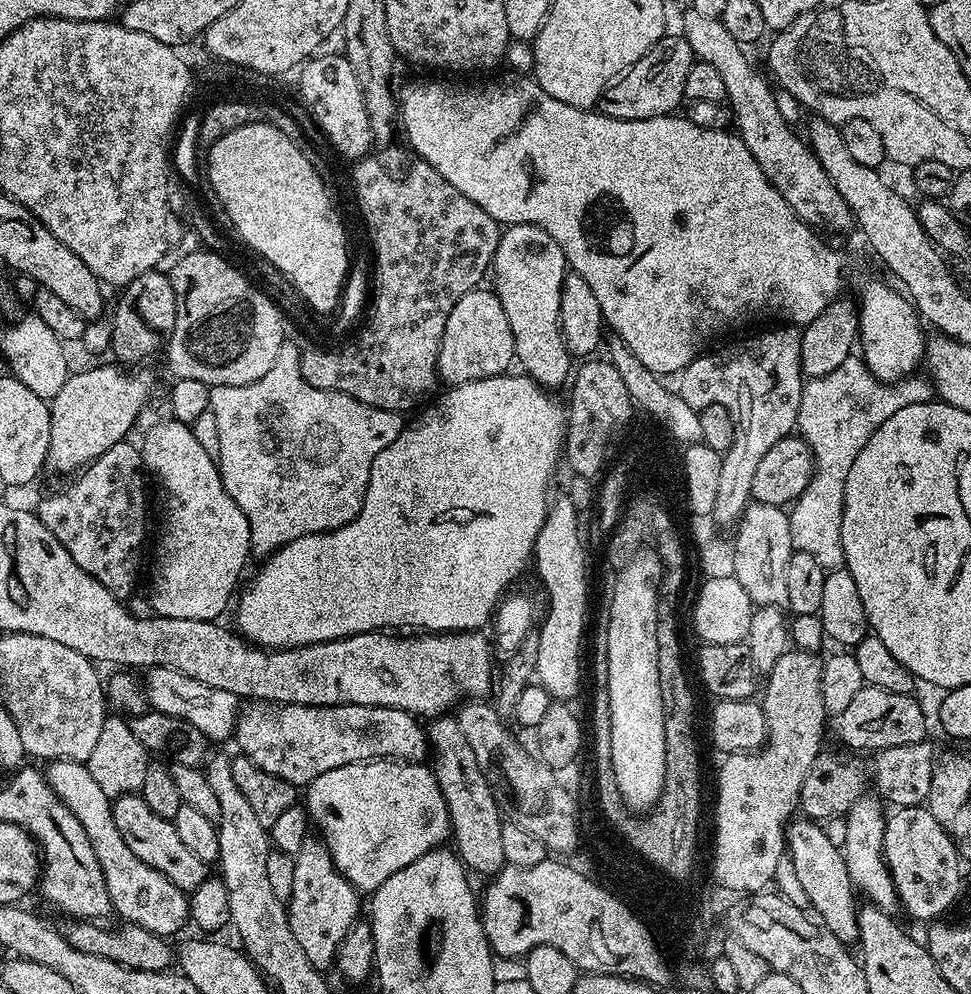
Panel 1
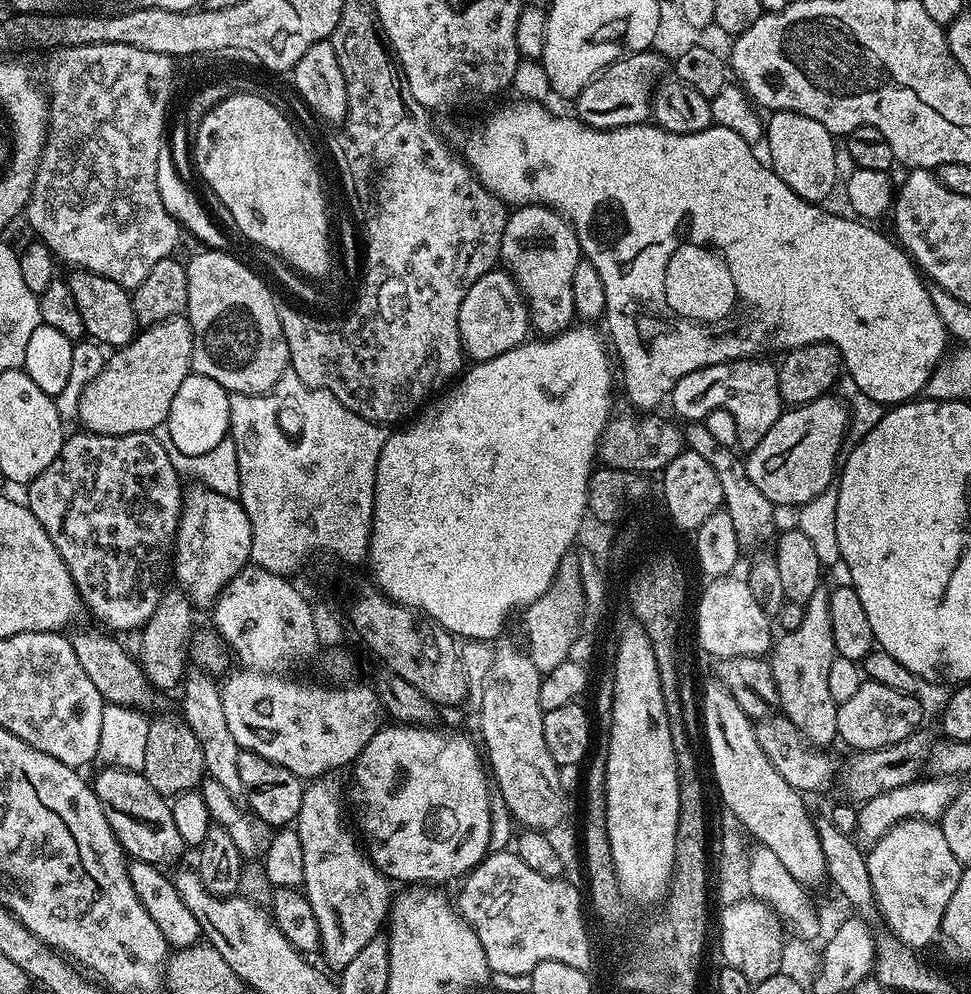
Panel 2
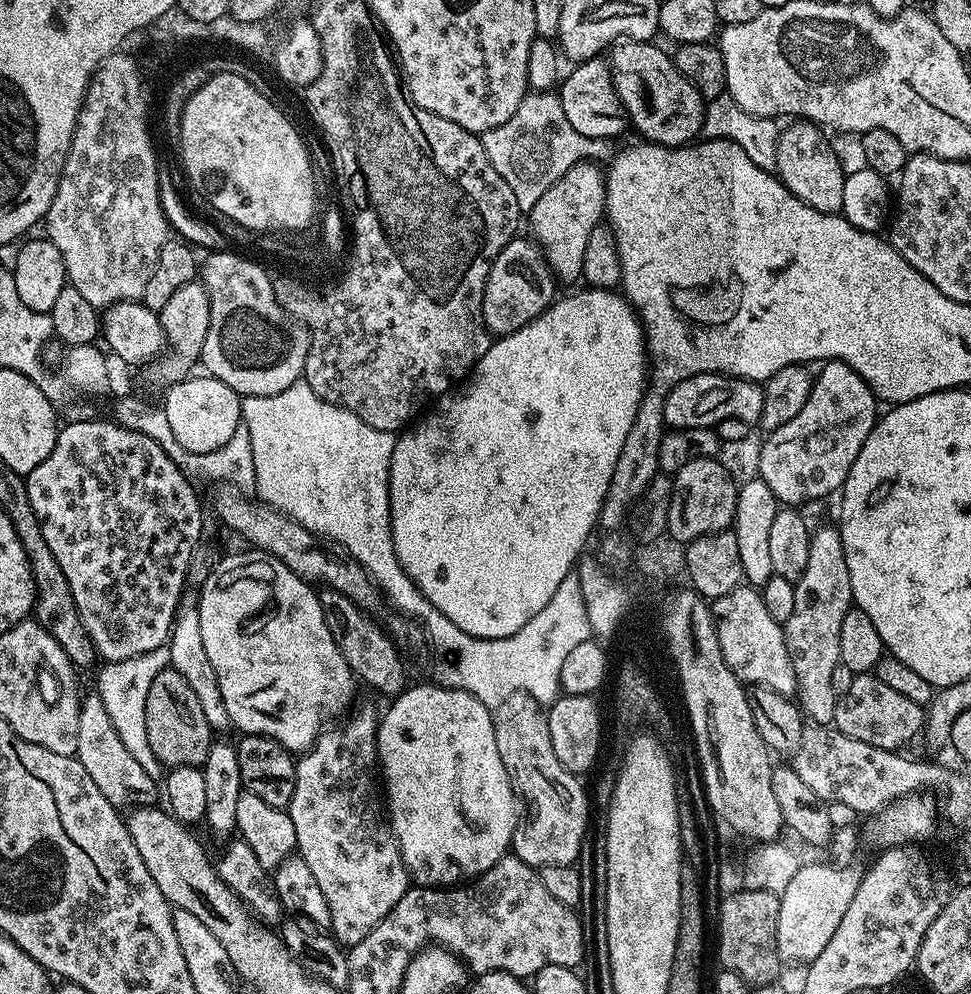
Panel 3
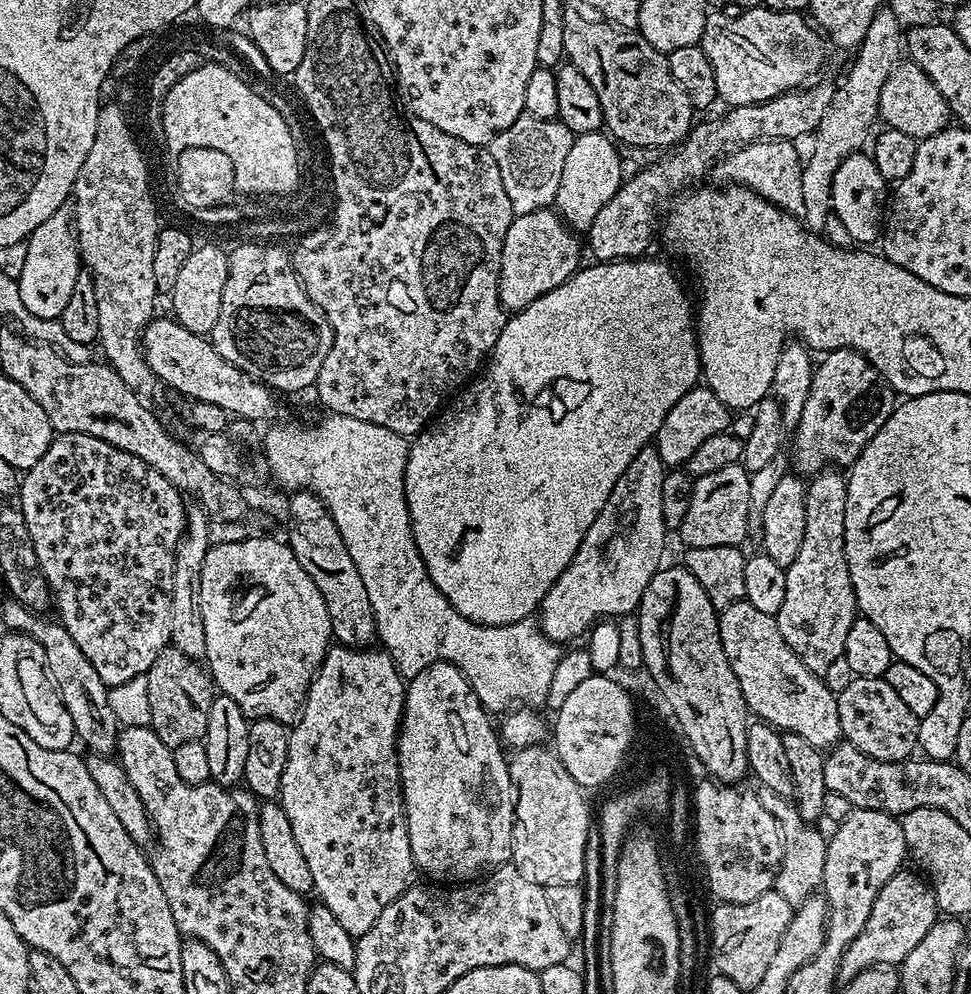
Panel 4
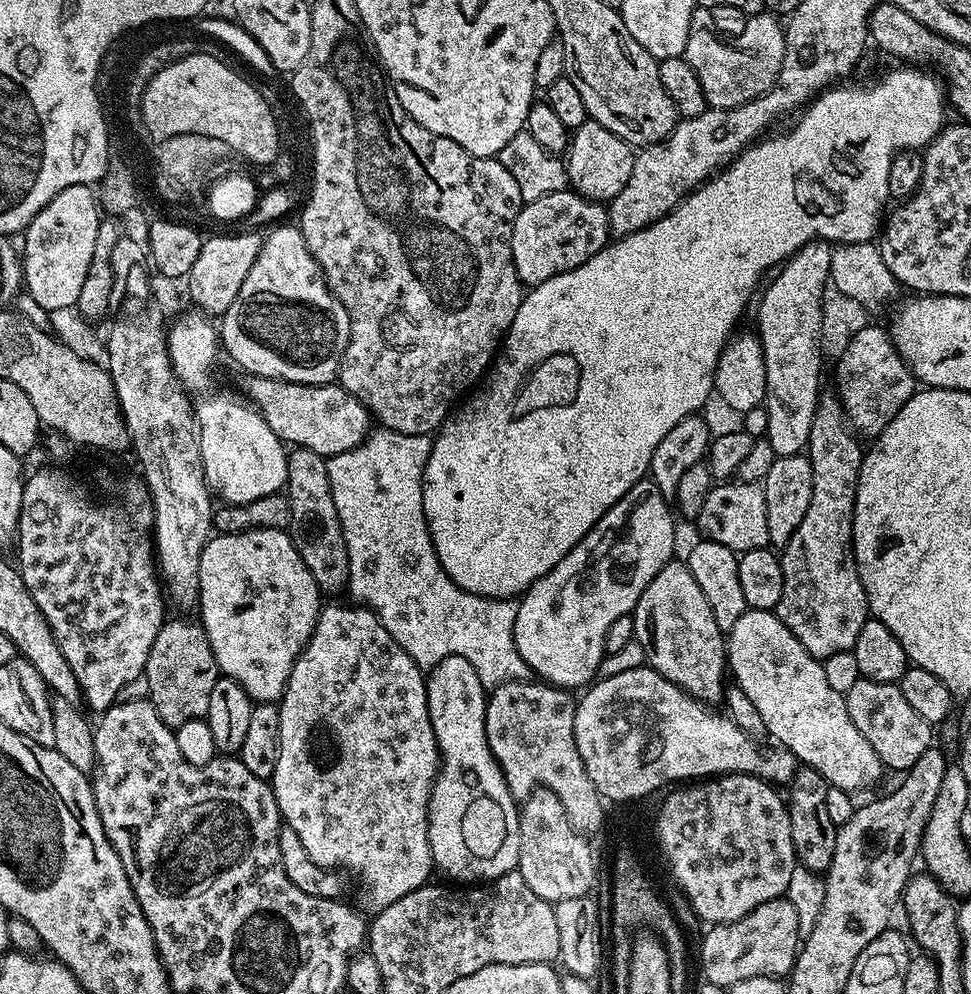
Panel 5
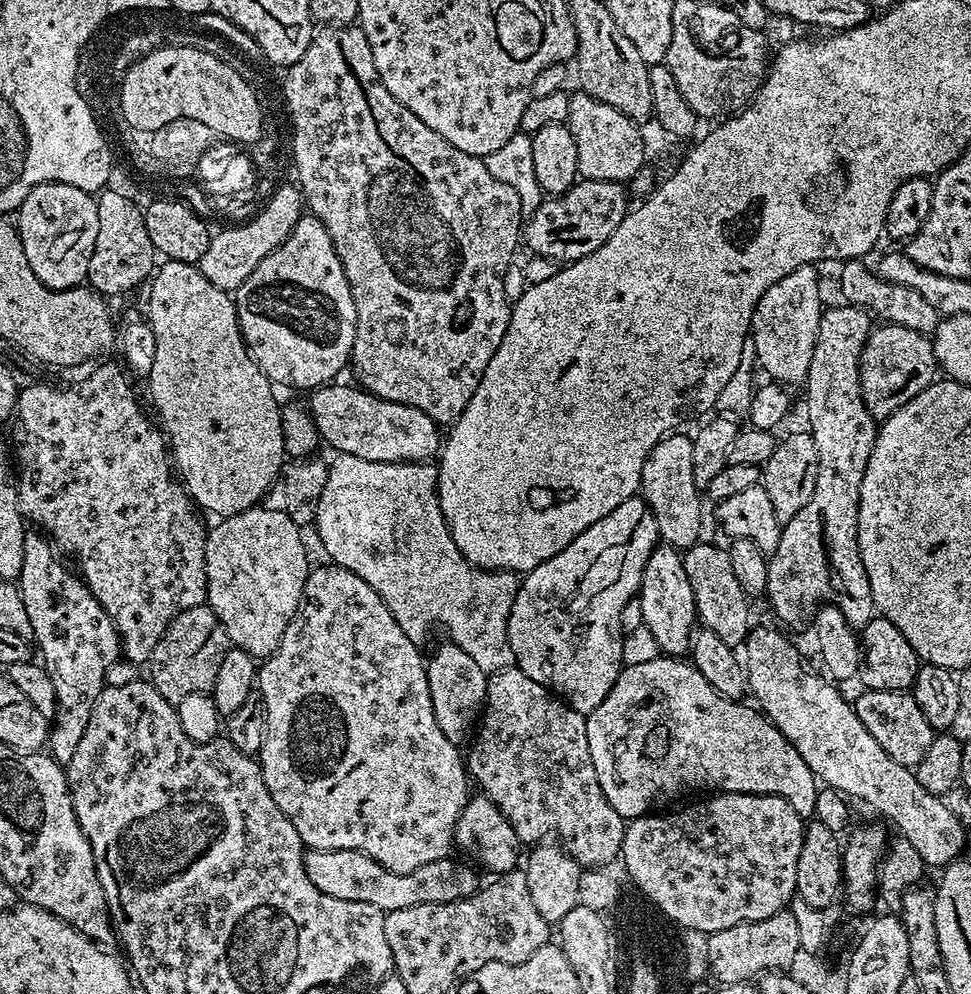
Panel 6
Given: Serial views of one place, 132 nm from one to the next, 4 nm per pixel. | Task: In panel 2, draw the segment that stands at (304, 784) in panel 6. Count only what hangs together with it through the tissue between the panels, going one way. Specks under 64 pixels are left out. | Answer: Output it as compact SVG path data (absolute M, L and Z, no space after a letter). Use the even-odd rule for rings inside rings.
M325 774L305 783L302 810L298 810L298 818L294 827L302 842L302 874L304 875L302 891L304 897L310 902L310 910L314 910L314 918L318 918L319 955L324 956L325 962L333 968L333 971L339 972L361 952L366 942L375 940L381 935L394 892L388 889L390 887L388 877L383 876L376 869L350 824L350 829L348 829L348 824L344 821L346 798L342 793L342 788L340 792L340 780L336 776L339 775Z

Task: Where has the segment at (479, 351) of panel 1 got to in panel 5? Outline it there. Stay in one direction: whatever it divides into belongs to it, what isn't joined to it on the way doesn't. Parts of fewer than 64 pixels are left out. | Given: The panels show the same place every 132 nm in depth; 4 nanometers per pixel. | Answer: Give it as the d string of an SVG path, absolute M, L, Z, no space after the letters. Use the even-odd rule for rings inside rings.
M571 190L555 192L537 200L529 200L521 207L512 231L512 261L521 285L535 286L554 278L559 272L569 272L582 266L582 262L602 251L609 240L608 210L601 201L587 200Z

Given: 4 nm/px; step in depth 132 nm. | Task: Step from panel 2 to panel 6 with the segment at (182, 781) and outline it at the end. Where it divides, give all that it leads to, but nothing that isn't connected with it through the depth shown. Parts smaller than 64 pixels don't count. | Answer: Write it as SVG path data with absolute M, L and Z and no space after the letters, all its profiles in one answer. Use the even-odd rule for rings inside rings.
M207 603L190 606L190 610L182 610L182 614L174 617L158 646L154 646L150 683L173 706L192 694L211 693L218 678L218 669L222 666L222 658L226 658L229 647L230 641L218 614L214 614Z

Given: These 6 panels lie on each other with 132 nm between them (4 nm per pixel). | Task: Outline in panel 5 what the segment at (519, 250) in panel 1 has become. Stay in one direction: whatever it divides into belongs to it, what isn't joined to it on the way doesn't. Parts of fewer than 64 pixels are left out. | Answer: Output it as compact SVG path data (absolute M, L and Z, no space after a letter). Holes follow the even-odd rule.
M590 118L570 136L566 167L571 191L587 200L610 201L616 197L618 190L622 190L622 186L626 186L630 179L630 170L634 170L635 161L633 145L618 138L618 134L610 134L606 126Z

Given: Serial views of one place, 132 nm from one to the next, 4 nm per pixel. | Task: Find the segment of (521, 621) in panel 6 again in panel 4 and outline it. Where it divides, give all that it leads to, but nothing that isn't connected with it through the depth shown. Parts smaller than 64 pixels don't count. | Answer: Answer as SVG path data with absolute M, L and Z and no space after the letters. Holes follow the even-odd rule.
M649 446L638 450L634 454L634 462L626 466L622 478L614 482L614 490L602 506L598 518L586 530L586 538L582 538L582 546L578 546L578 554L562 570L558 582L550 586L546 598L540 603L538 609L538 623L551 640L565 642L575 636L583 637L597 623L598 618L623 618L635 613L640 607L640 599L650 586L650 578L659 572L662 567L660 559L664 556L664 532L666 533L666 521L662 510L662 482L666 475L665 457L658 454L655 446Z

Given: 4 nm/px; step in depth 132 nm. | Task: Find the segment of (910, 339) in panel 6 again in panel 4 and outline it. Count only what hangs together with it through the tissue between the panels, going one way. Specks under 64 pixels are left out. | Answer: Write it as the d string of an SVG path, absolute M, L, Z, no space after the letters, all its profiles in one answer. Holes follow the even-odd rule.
M839 348L821 360L824 361L815 365L809 396L801 420L794 427L796 437L790 451L795 471L804 478L811 478L833 466L852 465L898 403L897 393L861 352Z

